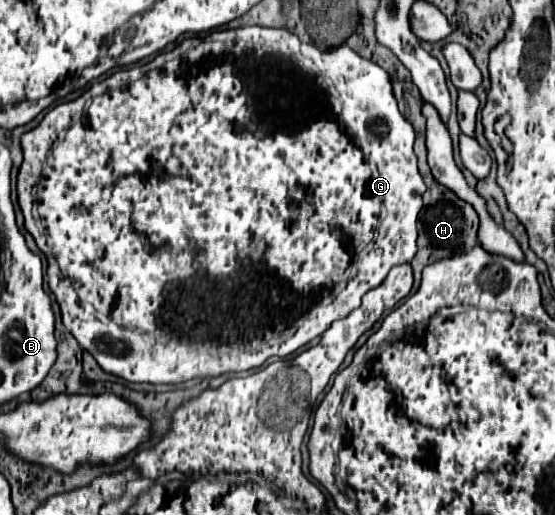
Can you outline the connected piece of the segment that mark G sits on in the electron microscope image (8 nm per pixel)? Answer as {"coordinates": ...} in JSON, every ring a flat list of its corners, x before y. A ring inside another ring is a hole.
{"coordinates":[[239,27,239,29,225,29,225,31,215,31,209,33,205,37,193,37,193,39,185,39,183,43,179,43,173,51,169,53,161,53,157,55,151,63,145,63,141,67,133,67,127,71,117,71,111,77,91,85,89,91,85,91,79,99,71,101,71,103,63,103,59,107,55,107,53,111,49,111,45,115,45,119,31,131,27,131,21,137,21,147,23,147,23,165,19,169,19,177,17,177,17,187,21,187,21,197,25,197,23,209,27,209,27,213,23,213,25,217,25,229,29,233,33,233,35,241,39,243,39,247,45,251,47,259,49,259,49,269,47,269,47,277,49,277,49,289,55,293,57,303,61,307,61,317,63,317,63,325,65,329,69,329,75,339,79,341,79,345,83,349,87,349,95,361,101,365,103,371,113,373,125,381,133,381,133,383,181,383,187,379,205,379,205,377,217,377,221,373,229,373,229,371,249,371,249,369,257,369,261,367,269,357,289,357,293,355,297,349,309,345,313,339,321,337,323,331,327,331,331,327,333,321,343,319,345,315,349,315,355,307,359,307,361,297,371,291,373,287,379,287,385,277,389,275,389,271,401,263,411,263,411,259,417,253,417,215,423,207,421,195,425,193,427,185,417,169,417,155,413,151,413,143,415,143,415,131,413,125,399,113,397,109,397,101,393,97,391,91,391,81,385,69,381,69,379,65,375,65,373,61,361,57,359,53,355,53,353,49,349,49,347,45,335,47,331,51,321,51,315,45,303,43,299,41,297,35,289,33,287,29,267,29,267,27],[31,189,35,189,35,199,37,199,37,215,39,215,39,223,35,219,35,215,31,213,33,205,33,193],[353,263,353,279,349,279,349,267]]}

